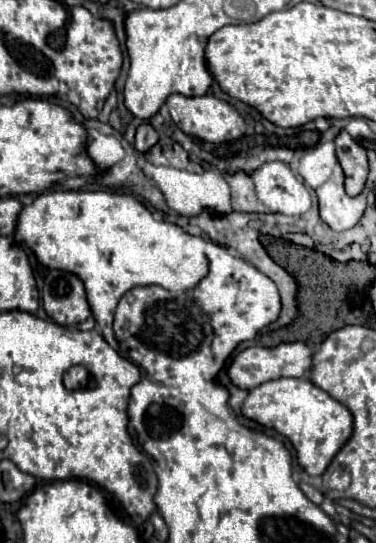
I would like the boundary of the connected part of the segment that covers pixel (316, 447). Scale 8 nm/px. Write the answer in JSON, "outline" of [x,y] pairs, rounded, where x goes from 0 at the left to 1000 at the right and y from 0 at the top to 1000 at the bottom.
{"outline":[[[811,694],[731,698],[668,716],[646,742],[646,764],[758,801],[790,831],[795,856],[832,878],[864,871],[891,838],[939,801],[934,757]]]}

